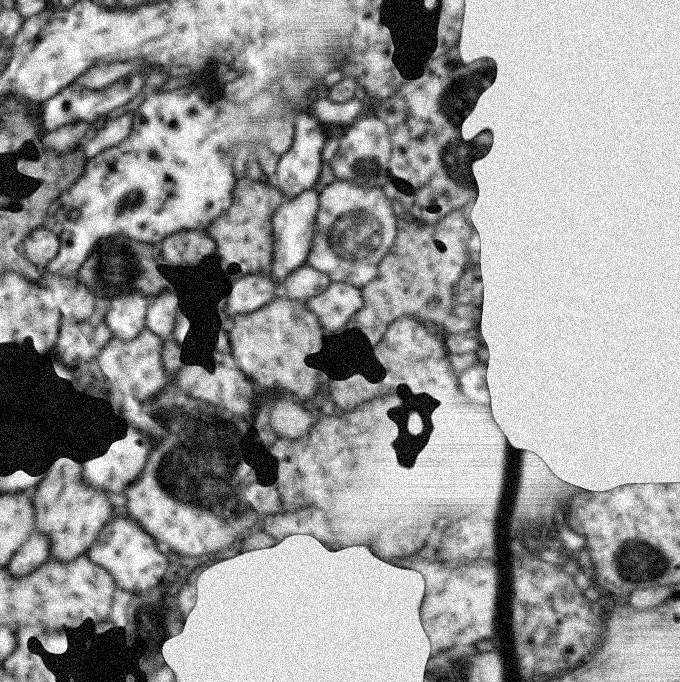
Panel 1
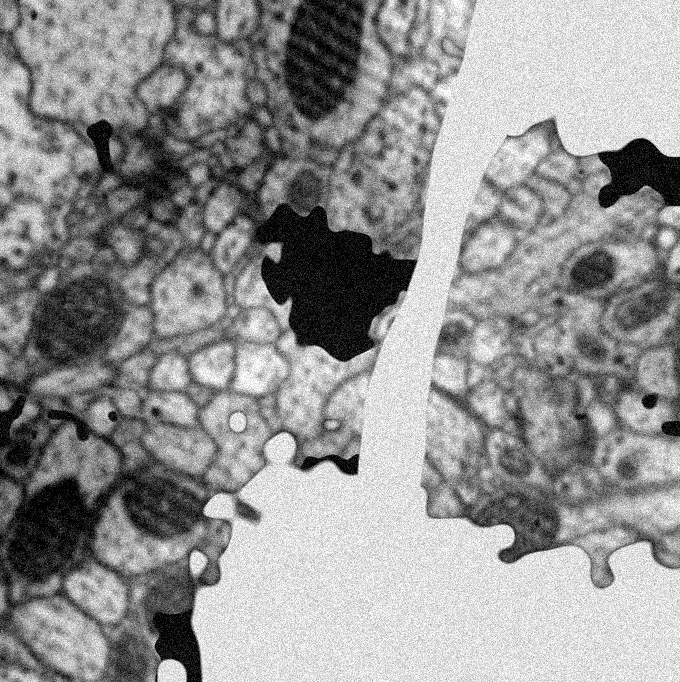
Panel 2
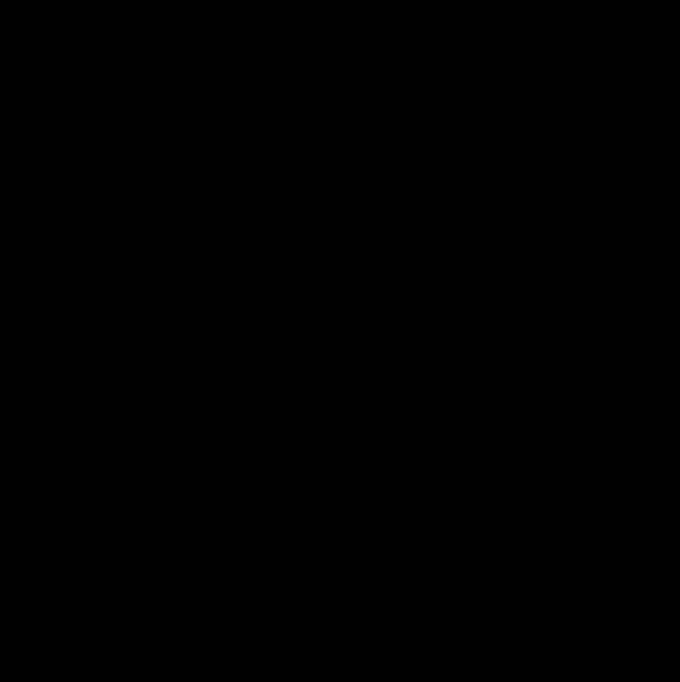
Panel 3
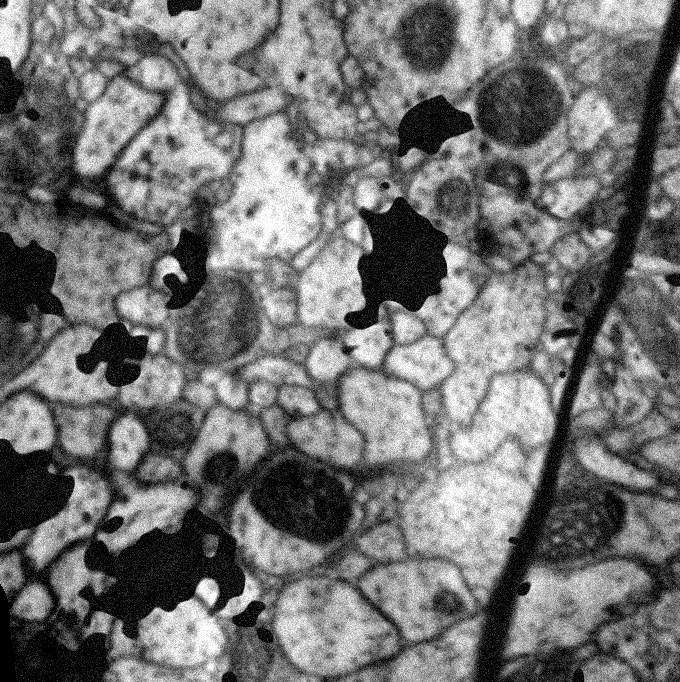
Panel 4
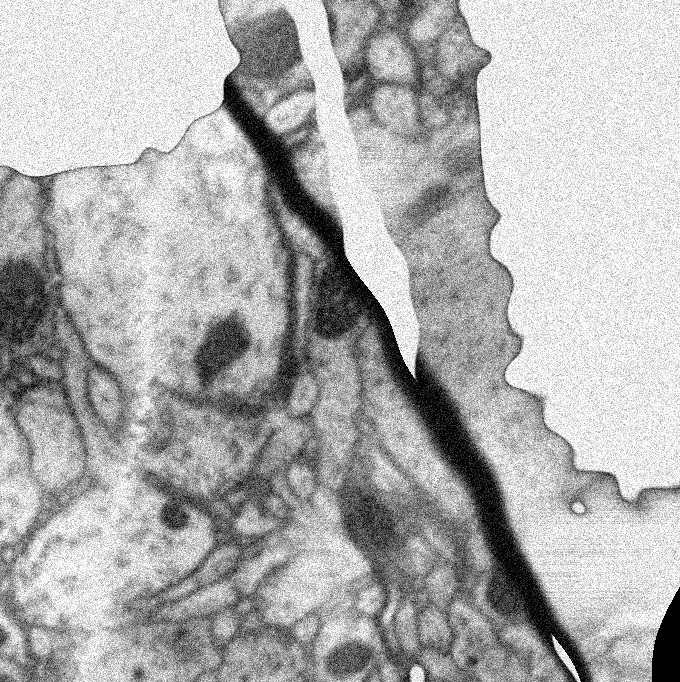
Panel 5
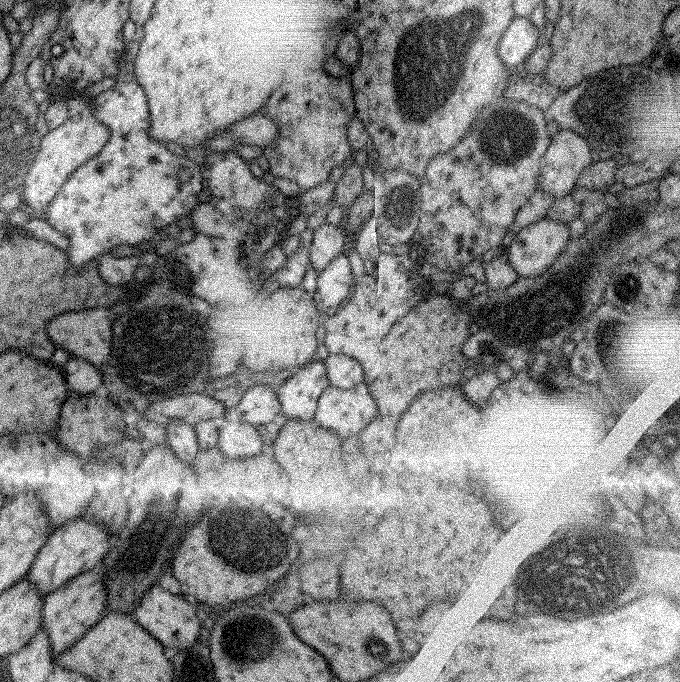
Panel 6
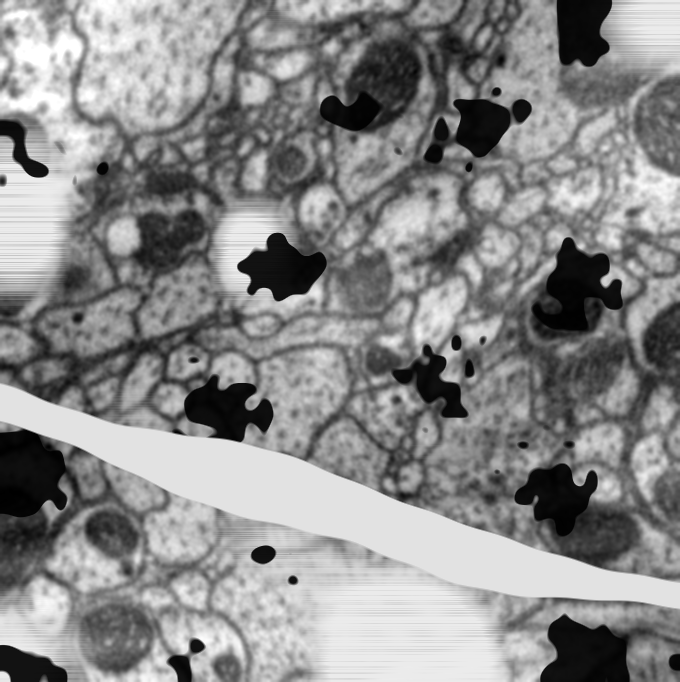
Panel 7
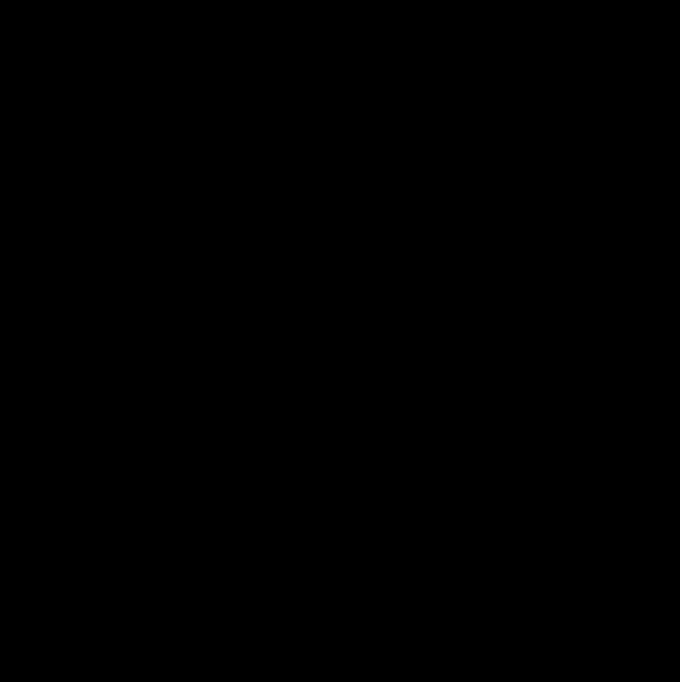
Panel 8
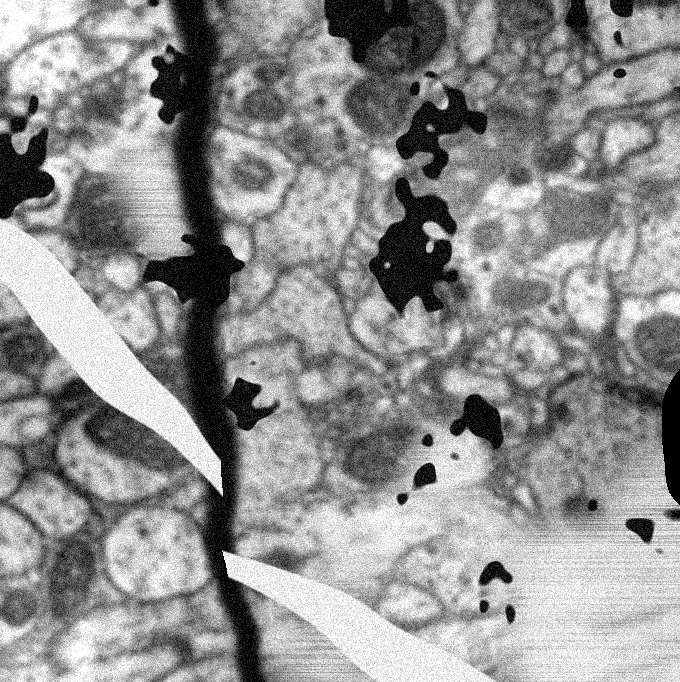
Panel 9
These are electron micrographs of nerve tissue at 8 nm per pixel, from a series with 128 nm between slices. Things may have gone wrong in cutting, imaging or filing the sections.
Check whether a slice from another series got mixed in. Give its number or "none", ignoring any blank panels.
5

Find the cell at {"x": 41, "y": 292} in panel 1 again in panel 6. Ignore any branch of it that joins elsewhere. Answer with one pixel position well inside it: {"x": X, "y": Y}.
{"x": 21, "y": 394}

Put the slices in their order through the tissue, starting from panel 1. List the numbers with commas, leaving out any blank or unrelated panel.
1, 9, 4, 6, 2, 7

